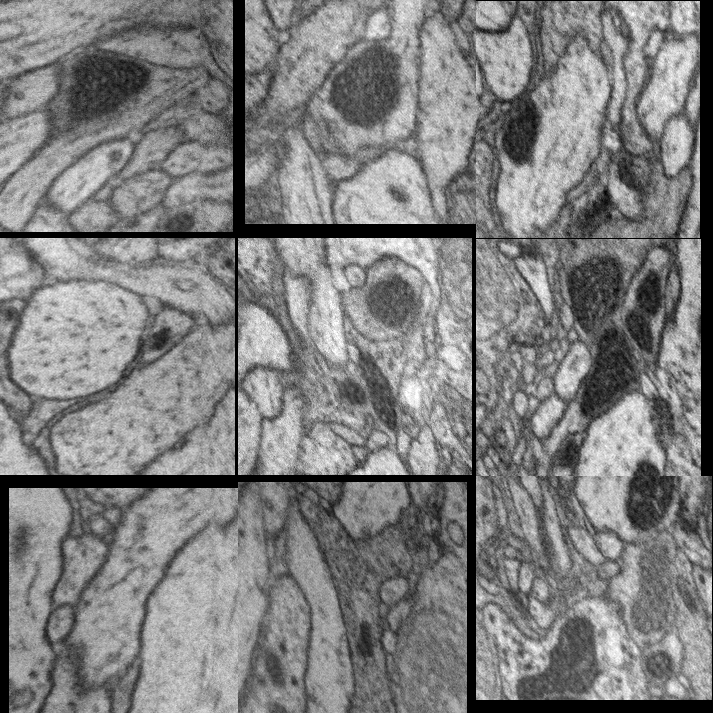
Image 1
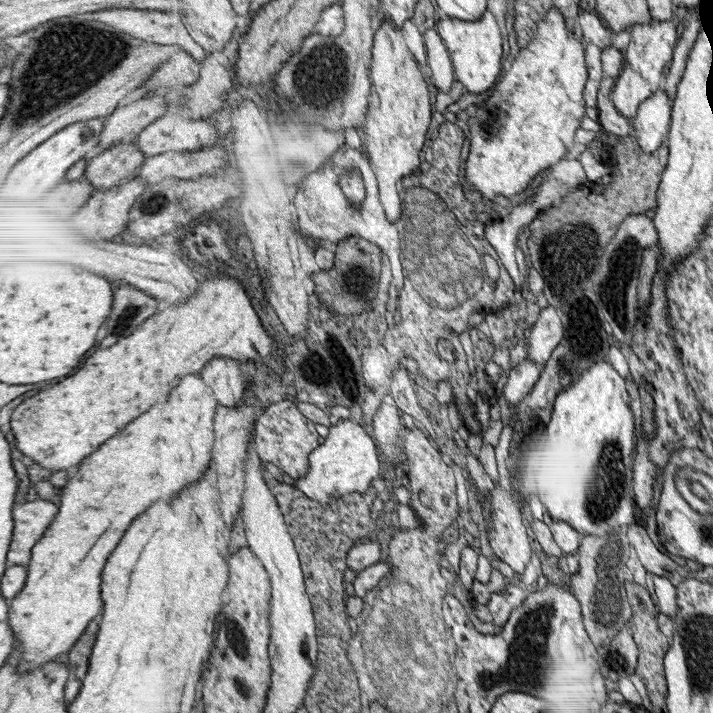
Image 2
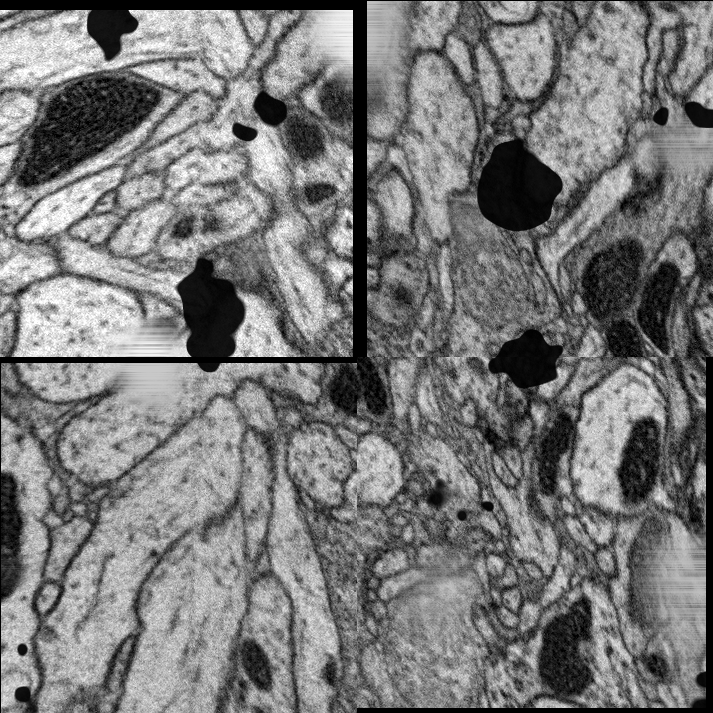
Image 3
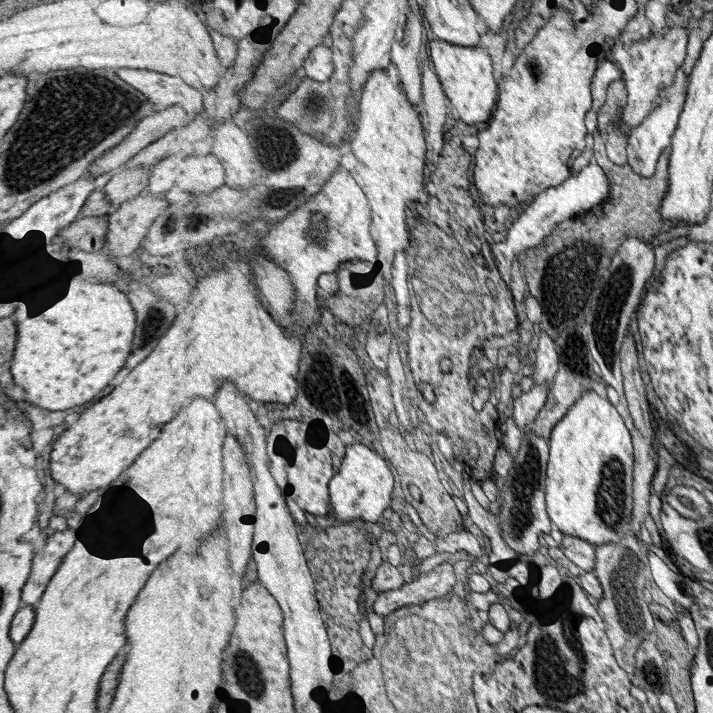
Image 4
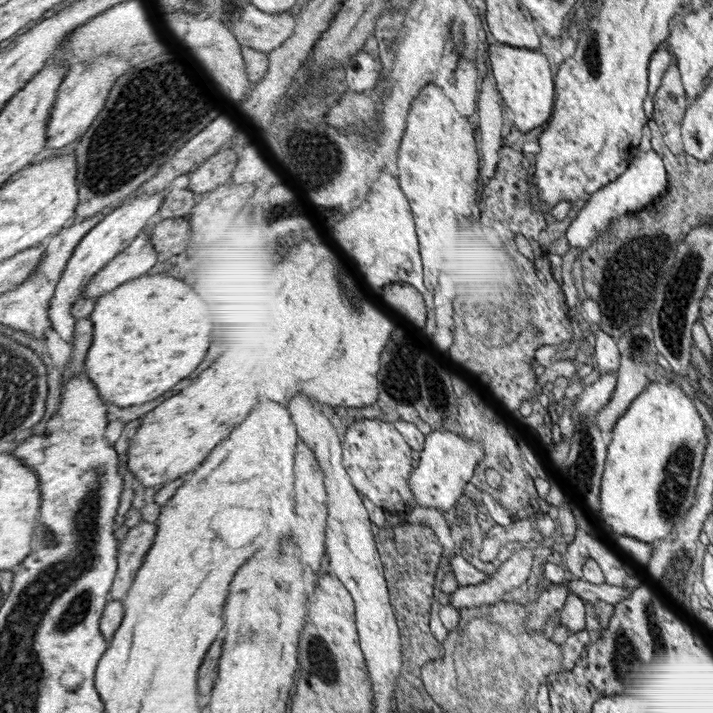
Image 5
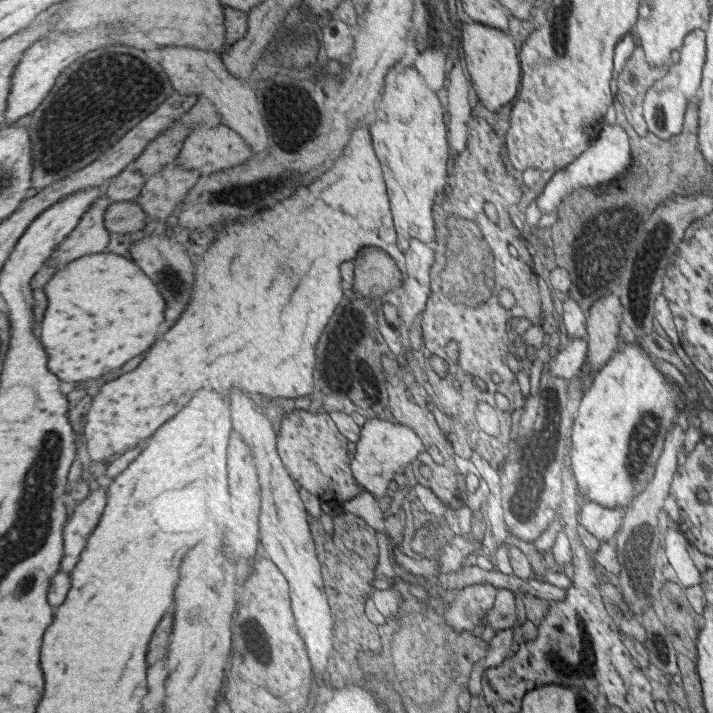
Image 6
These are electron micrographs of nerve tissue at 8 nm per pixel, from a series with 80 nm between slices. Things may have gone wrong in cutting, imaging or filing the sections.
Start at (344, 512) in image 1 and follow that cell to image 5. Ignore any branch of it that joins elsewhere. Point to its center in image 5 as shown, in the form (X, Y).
(446, 465)

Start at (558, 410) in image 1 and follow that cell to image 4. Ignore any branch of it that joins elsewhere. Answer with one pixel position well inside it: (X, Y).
(527, 409)

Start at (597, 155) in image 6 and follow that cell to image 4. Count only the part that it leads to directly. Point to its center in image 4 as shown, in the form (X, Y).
(586, 190)

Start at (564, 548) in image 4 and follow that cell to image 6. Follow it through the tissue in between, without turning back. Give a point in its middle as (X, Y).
(606, 524)

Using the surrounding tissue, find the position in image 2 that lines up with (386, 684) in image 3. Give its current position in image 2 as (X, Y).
(359, 676)

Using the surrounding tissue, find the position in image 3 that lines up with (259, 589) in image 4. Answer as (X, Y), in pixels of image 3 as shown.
(264, 578)

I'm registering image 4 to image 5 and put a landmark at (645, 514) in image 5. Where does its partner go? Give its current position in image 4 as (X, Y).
(583, 510)

